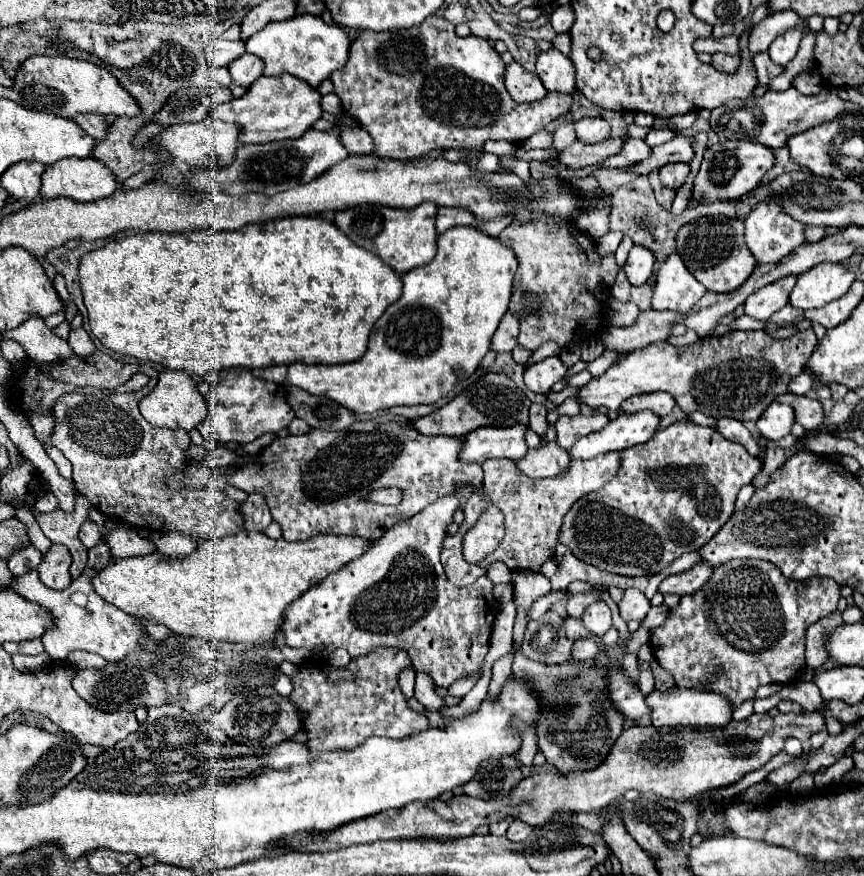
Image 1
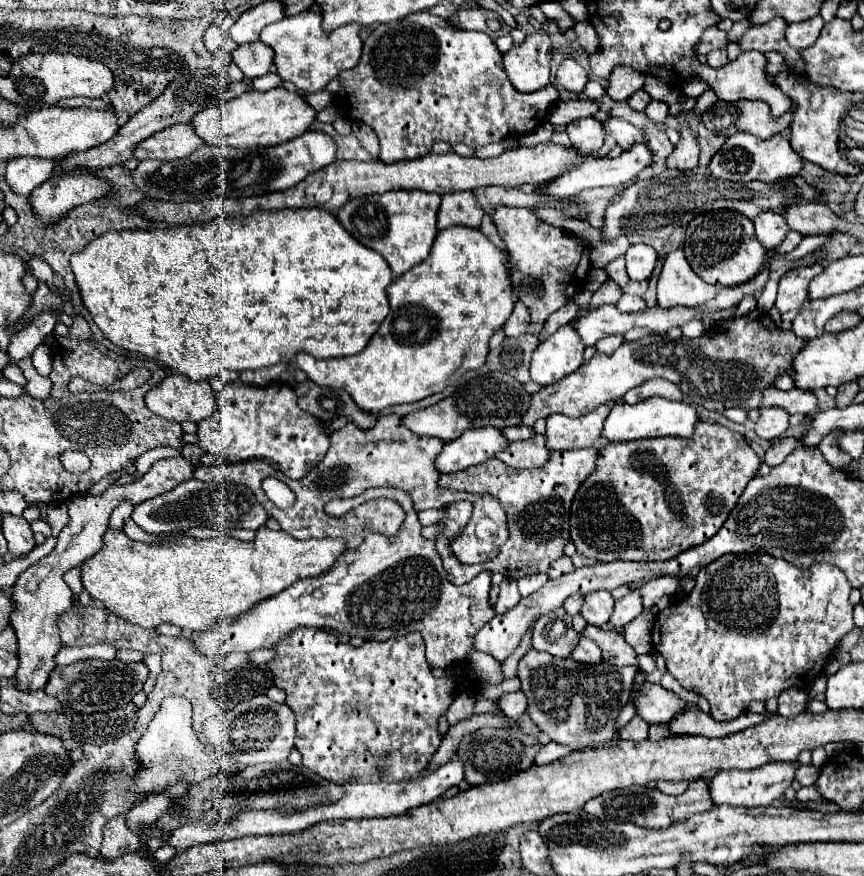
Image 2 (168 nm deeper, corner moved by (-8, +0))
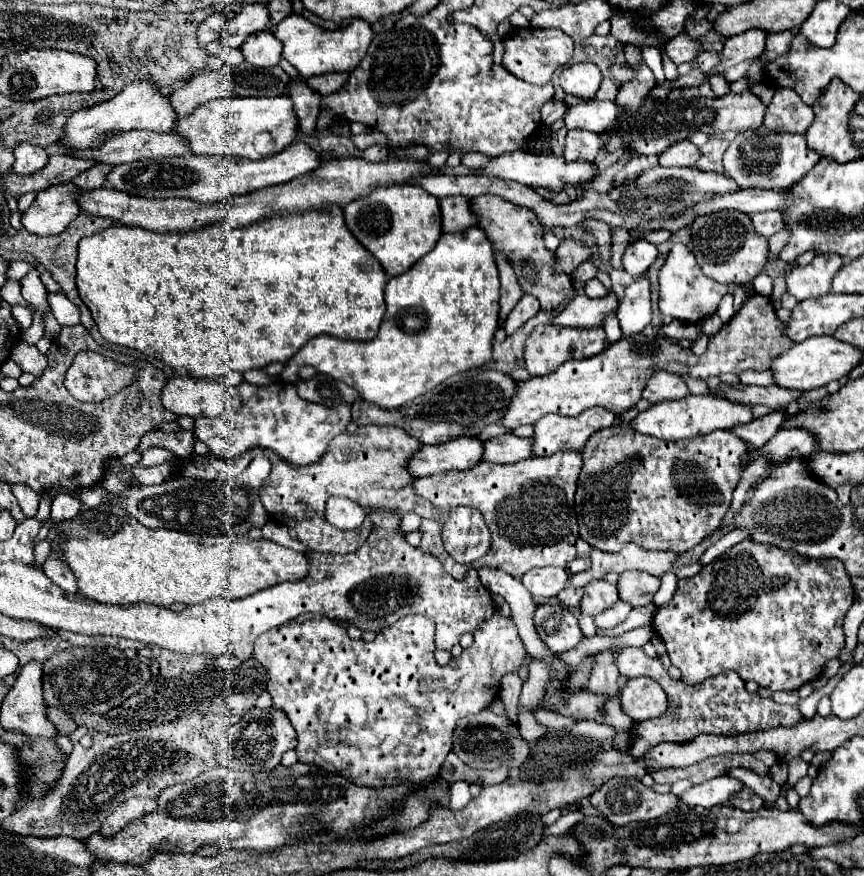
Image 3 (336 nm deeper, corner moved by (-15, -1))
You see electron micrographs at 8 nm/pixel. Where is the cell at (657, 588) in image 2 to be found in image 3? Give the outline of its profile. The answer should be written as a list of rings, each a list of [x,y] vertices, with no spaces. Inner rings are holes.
[[[622,572],[618,580],[618,594],[632,606],[646,606],[660,588],[660,578],[648,572]]]

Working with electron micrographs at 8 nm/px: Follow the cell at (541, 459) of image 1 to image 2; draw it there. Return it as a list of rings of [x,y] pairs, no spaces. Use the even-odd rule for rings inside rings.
[[[533,435],[525,441],[511,441],[495,457],[513,469],[533,469],[545,465],[545,461],[549,459],[549,449],[545,449],[543,435]]]

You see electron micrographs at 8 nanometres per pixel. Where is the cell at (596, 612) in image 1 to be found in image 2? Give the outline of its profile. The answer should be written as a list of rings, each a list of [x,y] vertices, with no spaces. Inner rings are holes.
[[[595,591],[585,595],[585,603],[581,607],[581,615],[587,619],[589,625],[603,625],[609,621],[613,613],[613,597],[609,591]]]

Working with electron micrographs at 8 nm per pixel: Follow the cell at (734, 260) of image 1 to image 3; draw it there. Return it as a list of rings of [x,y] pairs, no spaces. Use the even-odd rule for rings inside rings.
[[[720,210],[696,218],[692,230],[692,252],[708,278],[720,284],[744,286],[752,282],[768,262],[768,240],[756,234],[750,216],[736,210]]]

